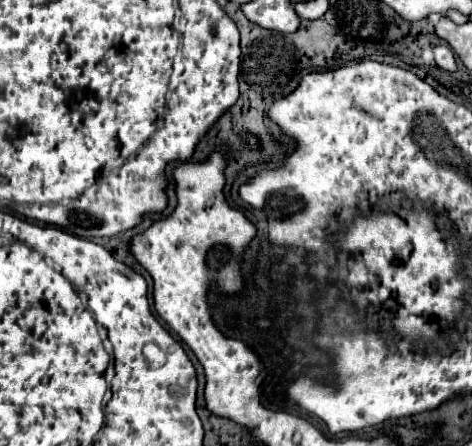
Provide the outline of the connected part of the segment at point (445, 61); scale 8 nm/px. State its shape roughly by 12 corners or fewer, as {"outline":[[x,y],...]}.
{"outline":[[448,45],[434,47],[436,63],[456,71],[456,57]]}

